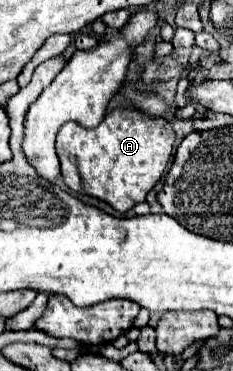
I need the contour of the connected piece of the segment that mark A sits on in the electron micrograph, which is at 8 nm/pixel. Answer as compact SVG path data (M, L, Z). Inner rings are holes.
M114 108L106 118L100 122L100 126L86 130L78 126L76 122L66 122L56 138L56 152L62 164L62 178L66 186L72 192L96 196L110 206L114 206L118 212L128 212L134 204L144 202L146 194L158 184L162 178L170 156L174 148L174 130L166 118L150 118L140 116L136 108Z

